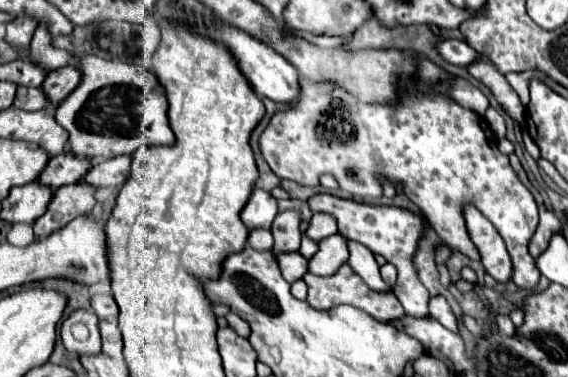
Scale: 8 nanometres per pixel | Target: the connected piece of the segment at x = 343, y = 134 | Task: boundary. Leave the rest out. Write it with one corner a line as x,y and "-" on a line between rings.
301,78
301,96
295,106
287,112
277,112
265,132
261,134
261,152
271,166
271,170
279,178
293,180
301,186
319,186
319,176
333,174
339,186
353,196
361,198
379,198
381,186
377,184
375,176
383,174
393,184
403,184
405,194
413,204
419,206
431,228
455,250
463,252
465,256
477,260
477,252
471,246
469,234
465,232
463,220
463,204
475,204
499,230
507,247
507,252
513,262
513,276
511,280
525,290
533,290
539,282
539,270
535,268
535,258
527,252
527,244
535,234
539,224
539,212
533,194
521,184
515,170
509,164
509,158
497,150
497,136
491,132
485,118
479,114
461,108
459,104
451,102
449,98
431,92
431,94
417,94
411,90
399,92
397,106
371,106
363,102
355,102
351,94
339,90
339,86
315,86
315,82
307,82

